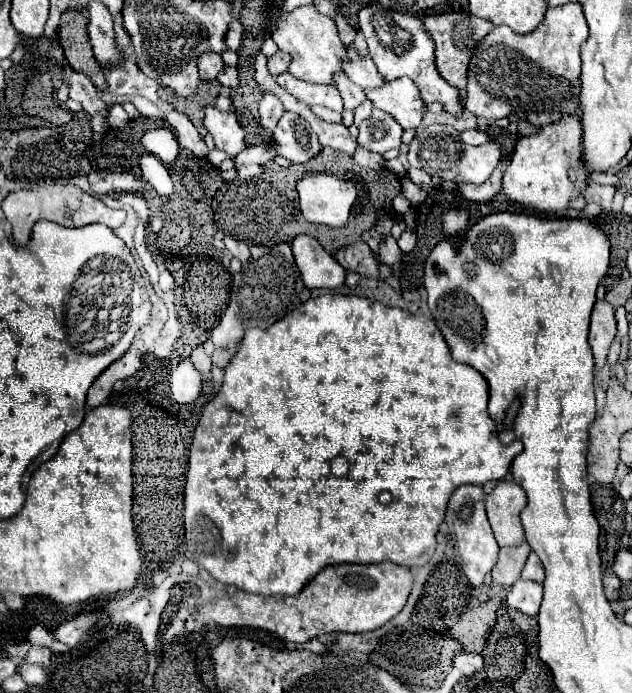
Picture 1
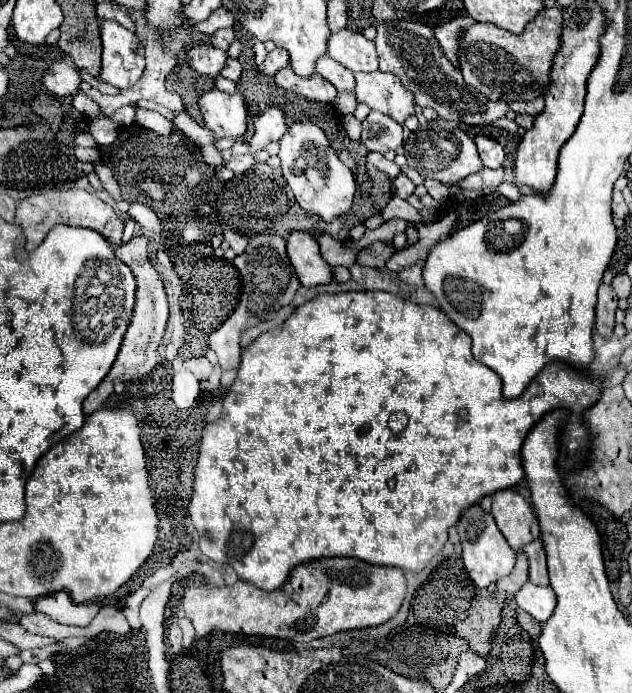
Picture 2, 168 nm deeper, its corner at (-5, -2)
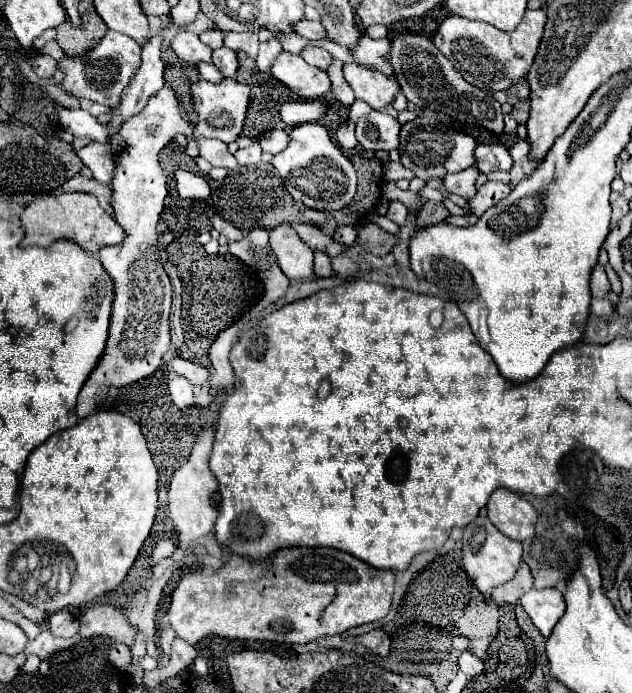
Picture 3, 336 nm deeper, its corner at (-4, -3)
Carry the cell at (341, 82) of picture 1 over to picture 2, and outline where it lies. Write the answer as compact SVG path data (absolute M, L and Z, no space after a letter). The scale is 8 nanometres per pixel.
M323 54L319 60L317 60L317 64L315 64L315 70L317 70L317 74L321 74L325 80L329 80L331 84L335 84L335 88L337 90L341 90L341 92L353 92L353 74L345 68L345 66L341 66L341 64L337 64L337 60L333 60L329 54Z

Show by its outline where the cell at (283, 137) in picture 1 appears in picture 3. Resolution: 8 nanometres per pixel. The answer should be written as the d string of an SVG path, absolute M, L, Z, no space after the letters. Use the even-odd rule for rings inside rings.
M302 123L290 131L288 147L274 155L272 165L285 181L286 190L295 201L318 211L346 207L356 195L356 173L352 163L332 143L328 131L320 123ZM295 185L300 185L300 189Z

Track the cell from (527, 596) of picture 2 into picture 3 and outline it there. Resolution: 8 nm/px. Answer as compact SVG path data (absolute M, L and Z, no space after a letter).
M556 587L530 589L528 593L524 593L524 597L520 597L520 605L530 615L532 623L544 637L552 633L554 625L558 623L566 609L564 597Z

